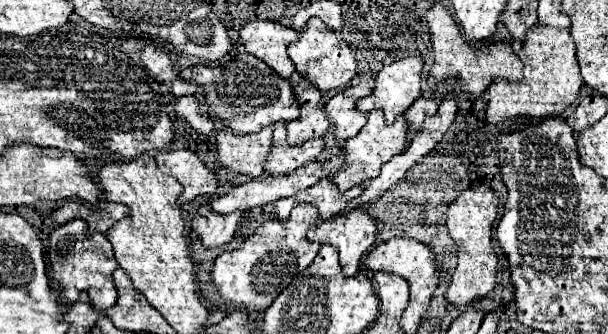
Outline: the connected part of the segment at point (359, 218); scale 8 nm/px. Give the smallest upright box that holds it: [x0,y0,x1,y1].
[308,209,376,277]

